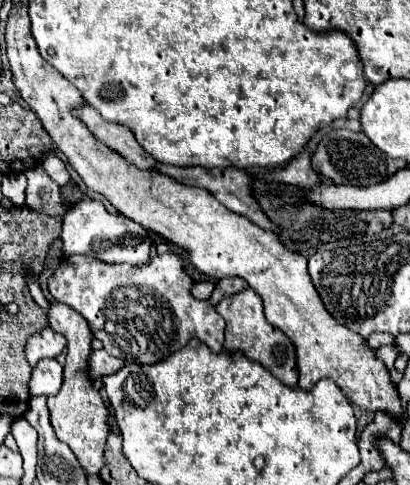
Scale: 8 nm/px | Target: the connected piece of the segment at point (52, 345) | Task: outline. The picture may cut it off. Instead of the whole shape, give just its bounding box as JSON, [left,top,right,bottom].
[25,326,65,366]

